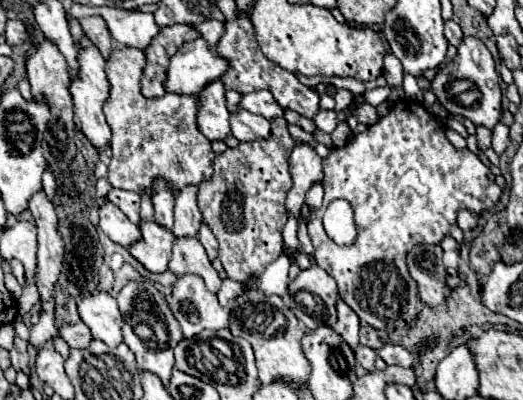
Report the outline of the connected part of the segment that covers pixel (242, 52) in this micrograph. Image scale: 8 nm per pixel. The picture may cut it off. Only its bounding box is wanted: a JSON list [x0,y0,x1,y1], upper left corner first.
[216,18,320,118]

